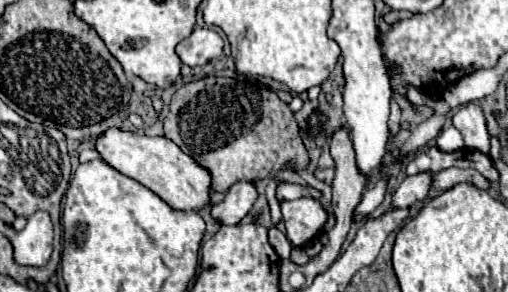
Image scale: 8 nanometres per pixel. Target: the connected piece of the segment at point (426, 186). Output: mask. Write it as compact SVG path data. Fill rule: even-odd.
M412 175L412 177L406 177L402 181L402 185L394 191L390 209L416 205L418 201L422 201L430 193L430 183L432 183L432 175Z

